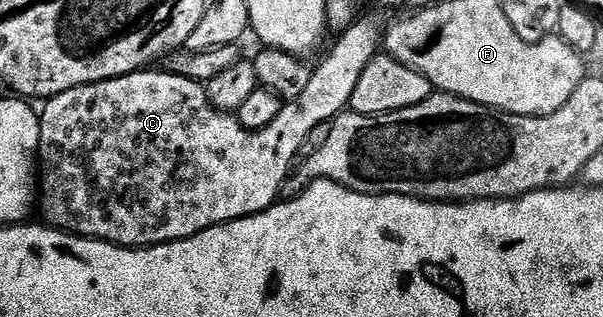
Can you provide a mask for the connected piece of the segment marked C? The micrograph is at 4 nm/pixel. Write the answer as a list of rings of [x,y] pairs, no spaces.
[[[354,22],[347,31],[341,32],[335,38],[338,40],[335,41],[330,55],[324,56],[322,64],[311,70],[310,80],[308,86],[304,88],[304,93],[300,93],[300,97],[283,102],[280,117],[276,117],[272,125],[264,125],[264,129],[259,131],[244,129],[233,114],[217,111],[215,107],[211,107],[203,84],[183,75],[175,75],[166,69],[133,71],[131,75],[121,75],[119,79],[105,79],[99,83],[89,83],[83,87],[68,89],[64,93],[53,95],[45,100],[43,107],[46,108],[41,108],[40,111],[40,145],[37,162],[40,168],[40,211],[42,207],[42,215],[47,219],[45,222],[55,231],[69,231],[71,235],[81,235],[84,239],[103,239],[105,243],[115,243],[118,247],[155,247],[157,243],[171,243],[177,239],[199,235],[212,225],[220,225],[233,219],[243,219],[249,215],[267,211],[269,207],[279,202],[284,181],[292,174],[290,162],[294,158],[295,160],[299,158],[298,150],[301,152],[305,148],[308,133],[312,133],[316,125],[330,123],[337,115],[349,108],[352,92],[356,89],[356,84],[360,82],[360,73],[364,73],[368,61],[372,61],[375,55],[379,54],[384,43],[383,32],[381,30],[378,32],[378,27],[374,23],[362,22]]]

